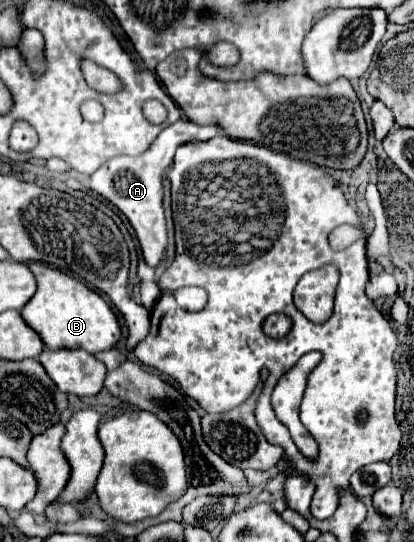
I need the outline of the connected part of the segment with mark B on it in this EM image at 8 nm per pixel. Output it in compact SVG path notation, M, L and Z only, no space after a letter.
M27 262L27 266L35 274L37 292L27 302L27 306L23 306L21 316L25 318L27 326L31 326L31 330L41 336L47 348L83 348L89 354L97 354L113 348L119 342L121 328L117 316L97 292L59 270L41 266L37 262Z

